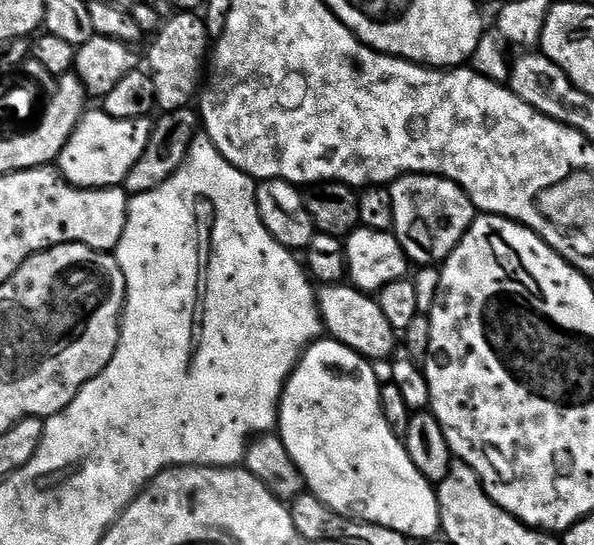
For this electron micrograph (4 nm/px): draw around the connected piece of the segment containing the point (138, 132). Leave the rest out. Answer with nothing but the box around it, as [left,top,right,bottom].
[56,109,151,187]

